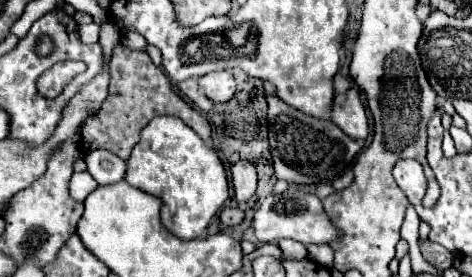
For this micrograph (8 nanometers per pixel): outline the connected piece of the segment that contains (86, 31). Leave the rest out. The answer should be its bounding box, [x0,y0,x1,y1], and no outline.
[78,24,100,44]

